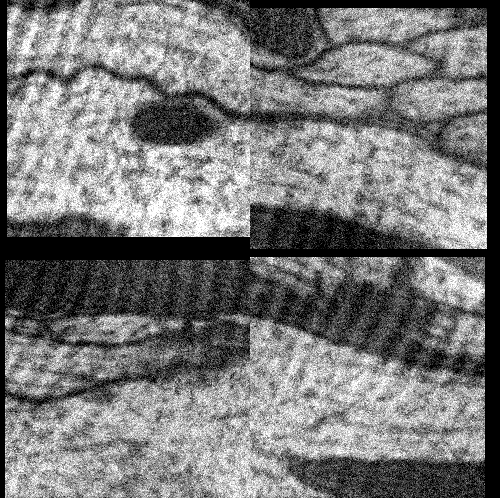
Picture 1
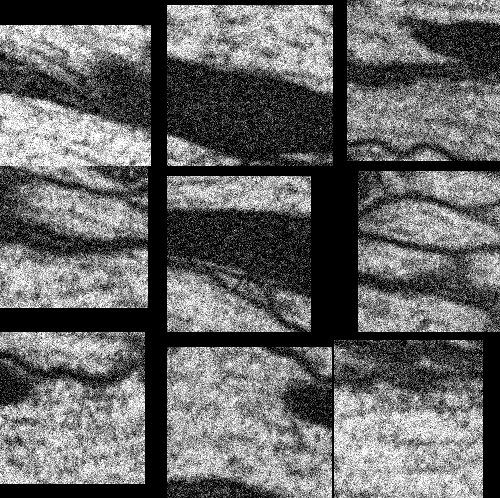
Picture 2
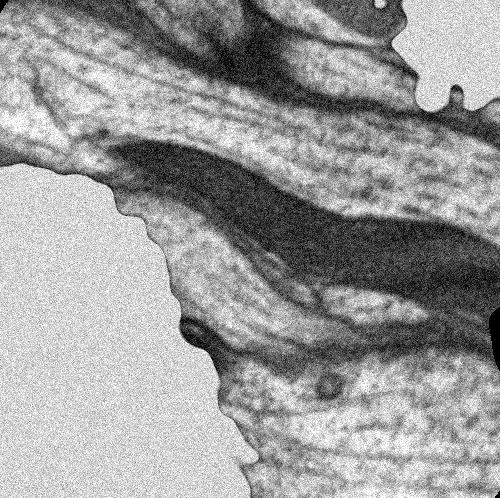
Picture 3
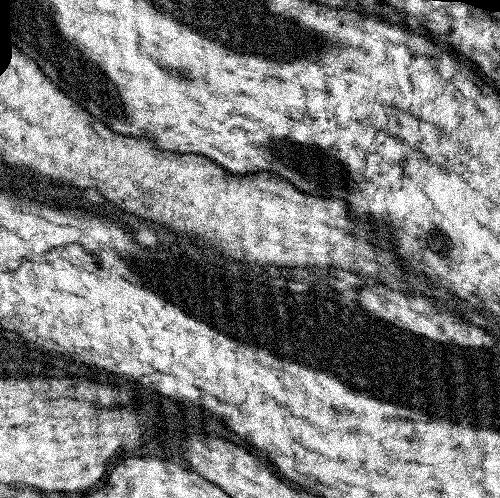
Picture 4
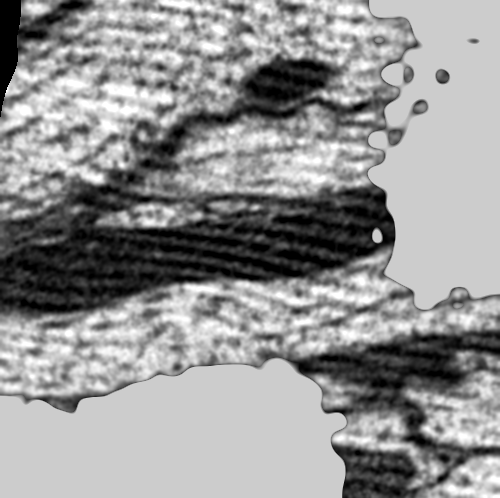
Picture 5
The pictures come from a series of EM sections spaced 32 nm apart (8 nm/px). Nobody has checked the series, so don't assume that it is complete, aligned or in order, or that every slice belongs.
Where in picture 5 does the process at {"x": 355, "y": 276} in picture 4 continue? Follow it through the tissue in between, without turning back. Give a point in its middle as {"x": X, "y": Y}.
{"x": 231, "y": 206}

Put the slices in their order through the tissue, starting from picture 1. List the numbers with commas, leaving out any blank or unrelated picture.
1, 2, 5, 3, 4

